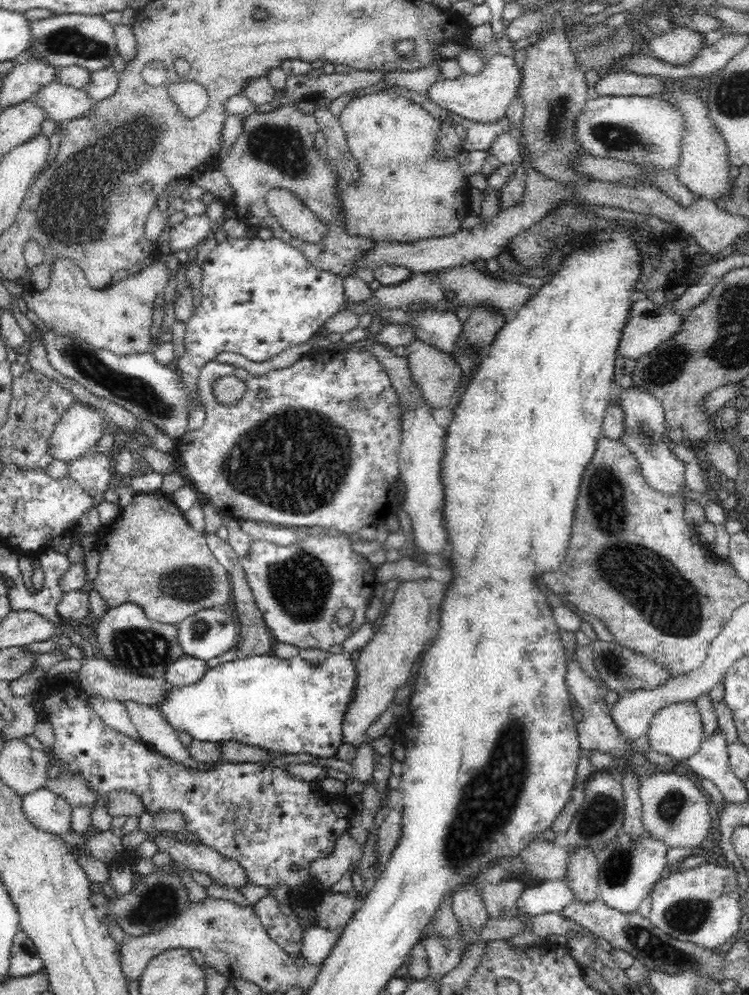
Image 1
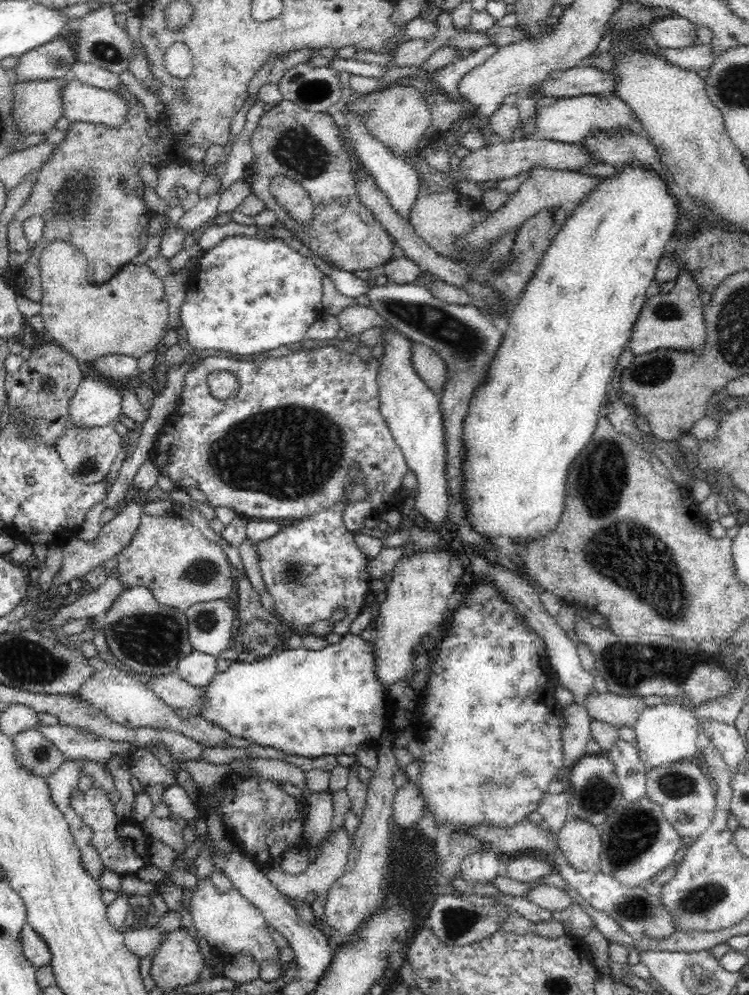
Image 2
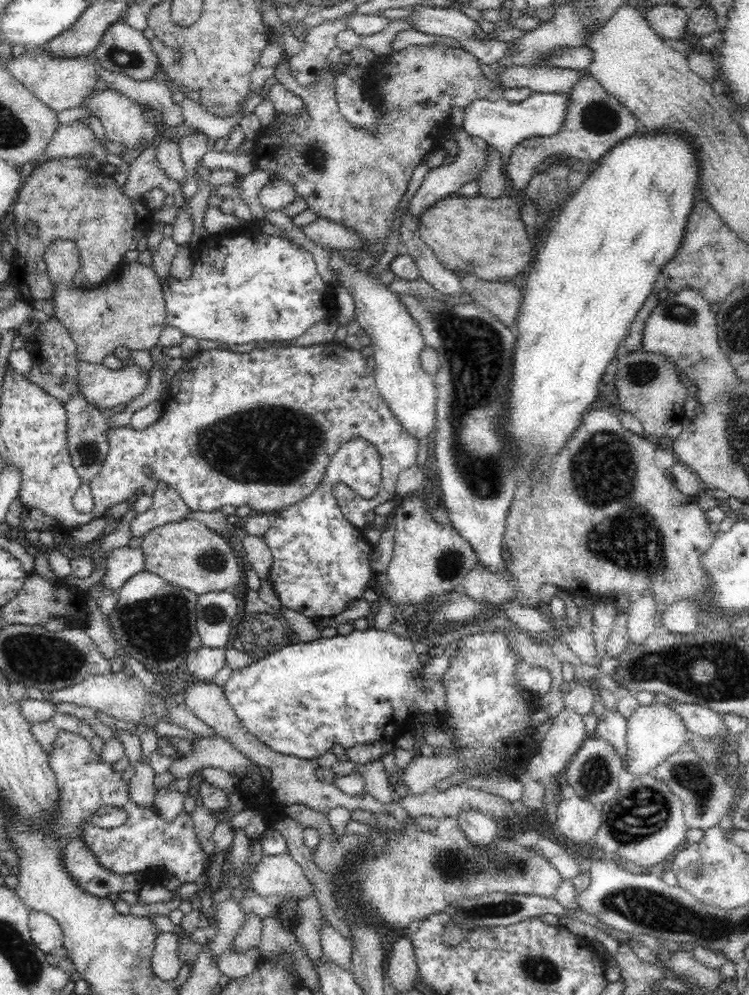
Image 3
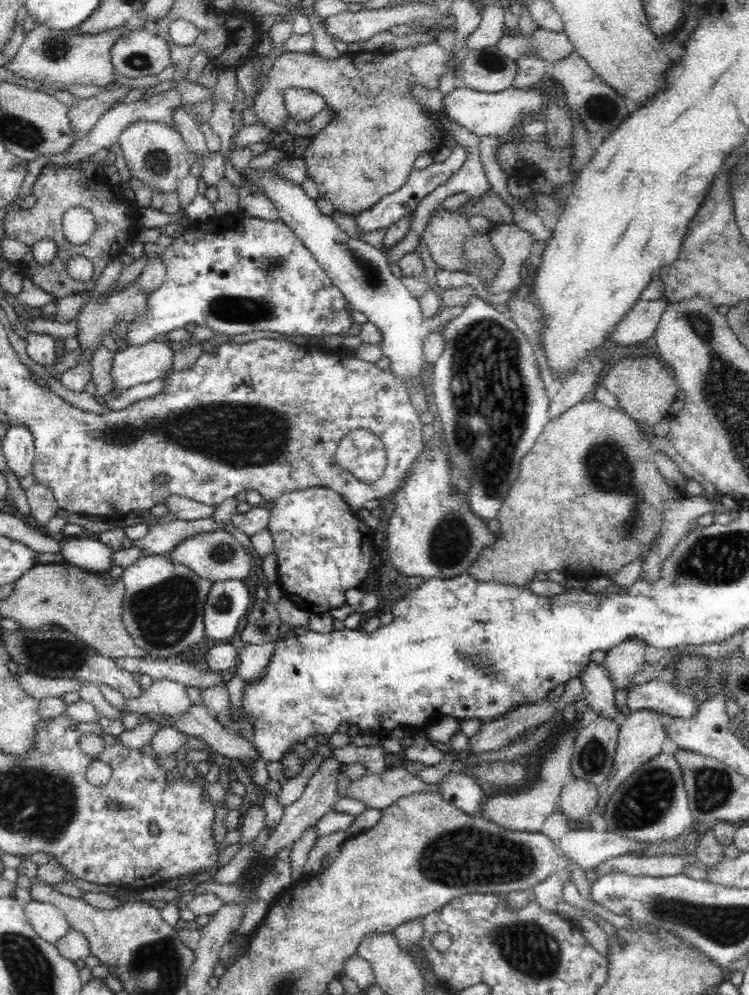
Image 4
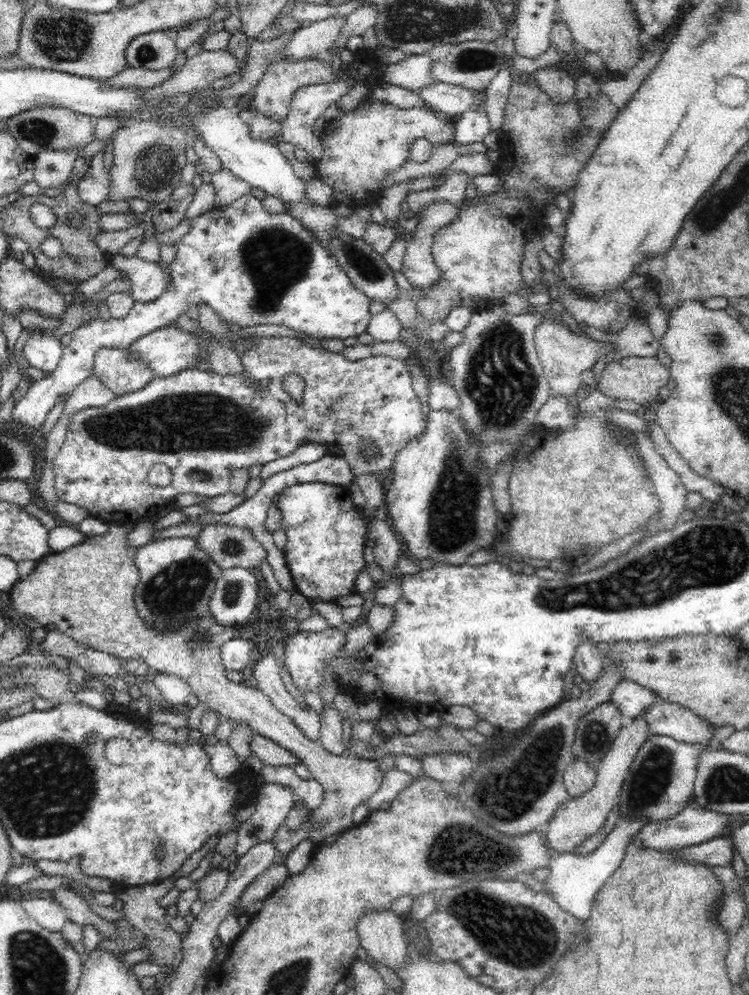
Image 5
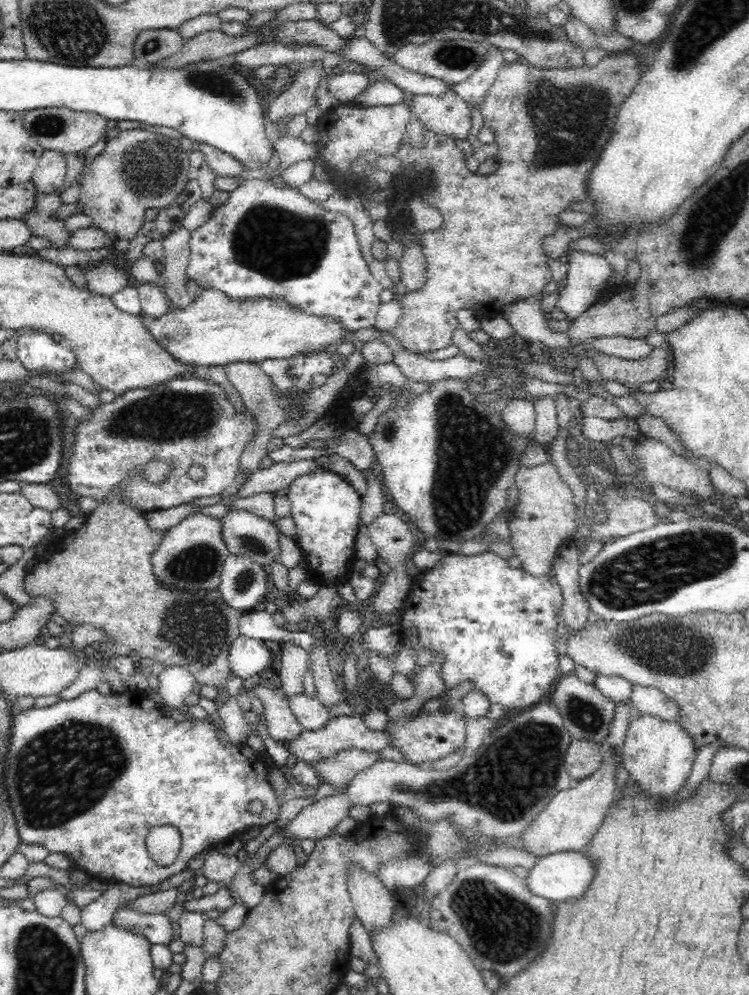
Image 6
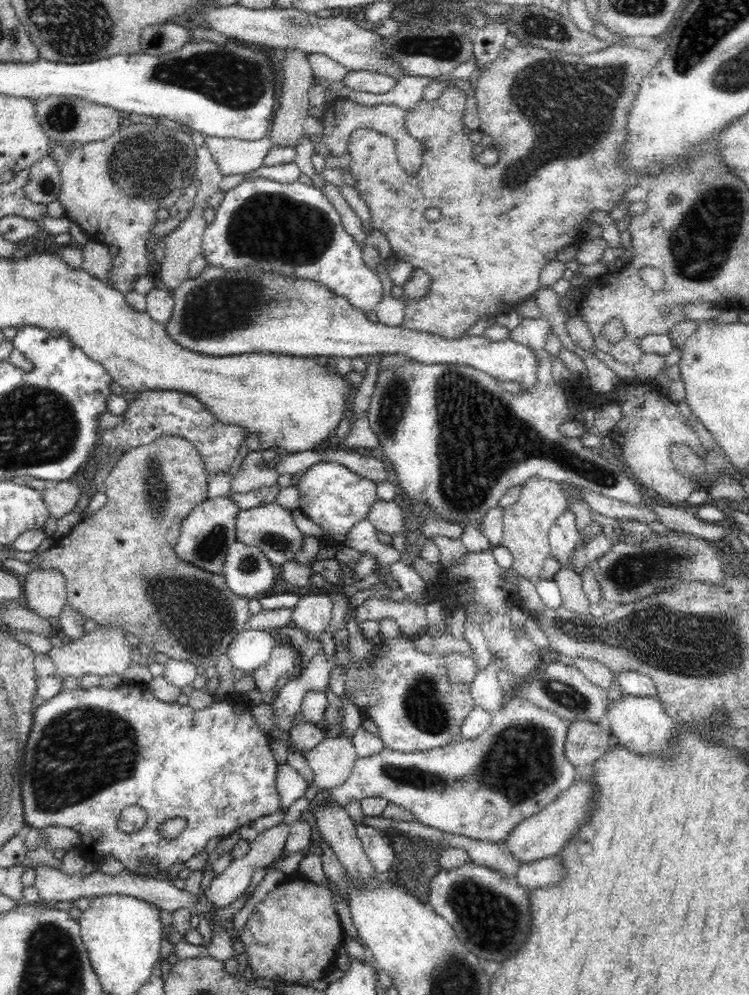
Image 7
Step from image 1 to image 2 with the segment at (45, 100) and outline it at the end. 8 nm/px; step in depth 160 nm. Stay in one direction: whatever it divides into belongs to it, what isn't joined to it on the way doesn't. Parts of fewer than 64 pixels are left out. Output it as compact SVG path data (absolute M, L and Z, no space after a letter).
M69 77L60 86L62 116L68 121L118 126L126 116L126 99Z

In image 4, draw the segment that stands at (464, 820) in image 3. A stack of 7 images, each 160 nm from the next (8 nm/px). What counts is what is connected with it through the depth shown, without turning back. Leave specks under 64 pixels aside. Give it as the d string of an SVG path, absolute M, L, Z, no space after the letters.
M458 773L450 774L442 784L439 784L441 797L463 814L471 818L483 818L485 788L483 784L476 784L474 780Z

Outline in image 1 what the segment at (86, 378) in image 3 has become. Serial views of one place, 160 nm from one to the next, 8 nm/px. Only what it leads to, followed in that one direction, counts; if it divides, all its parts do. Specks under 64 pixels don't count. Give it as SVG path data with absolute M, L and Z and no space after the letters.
M74 404L54 429L48 440L50 460L59 460L67 466L90 454L104 436L110 424L103 414L82 404Z

